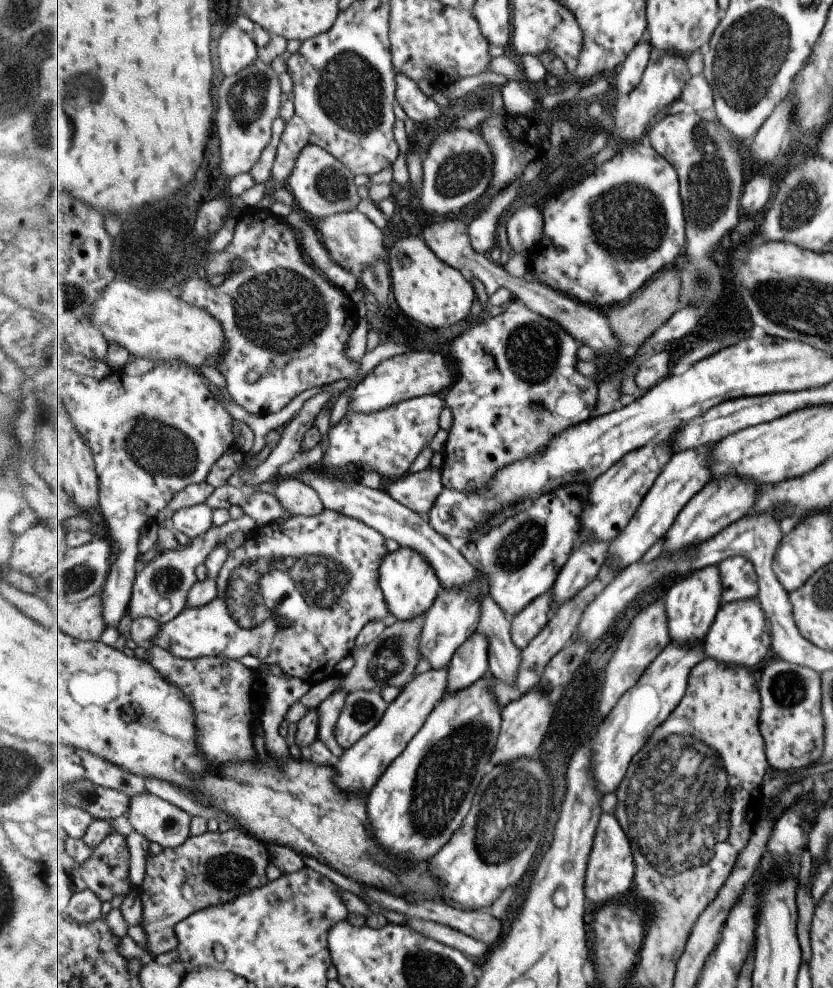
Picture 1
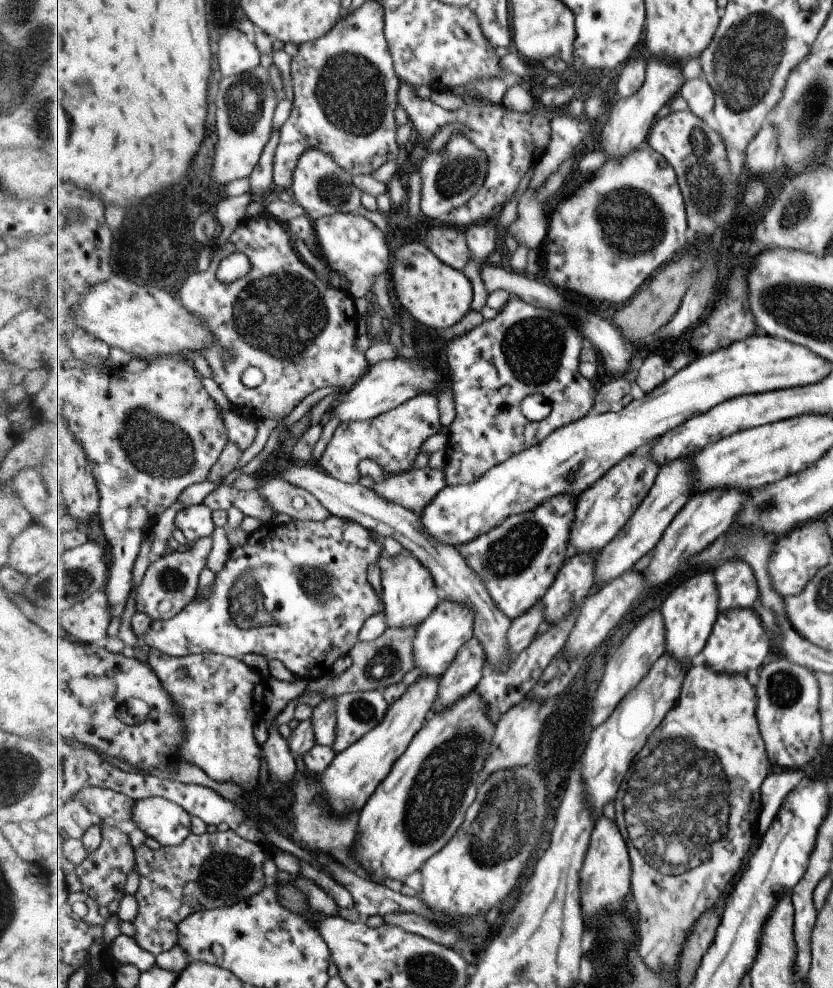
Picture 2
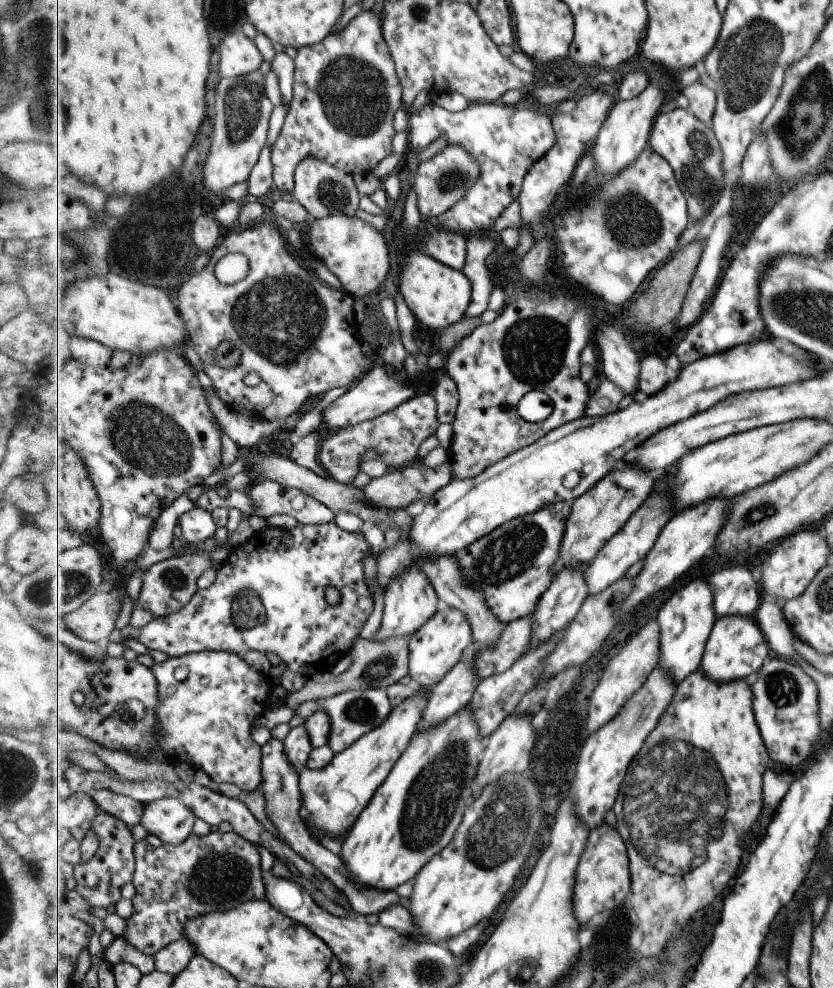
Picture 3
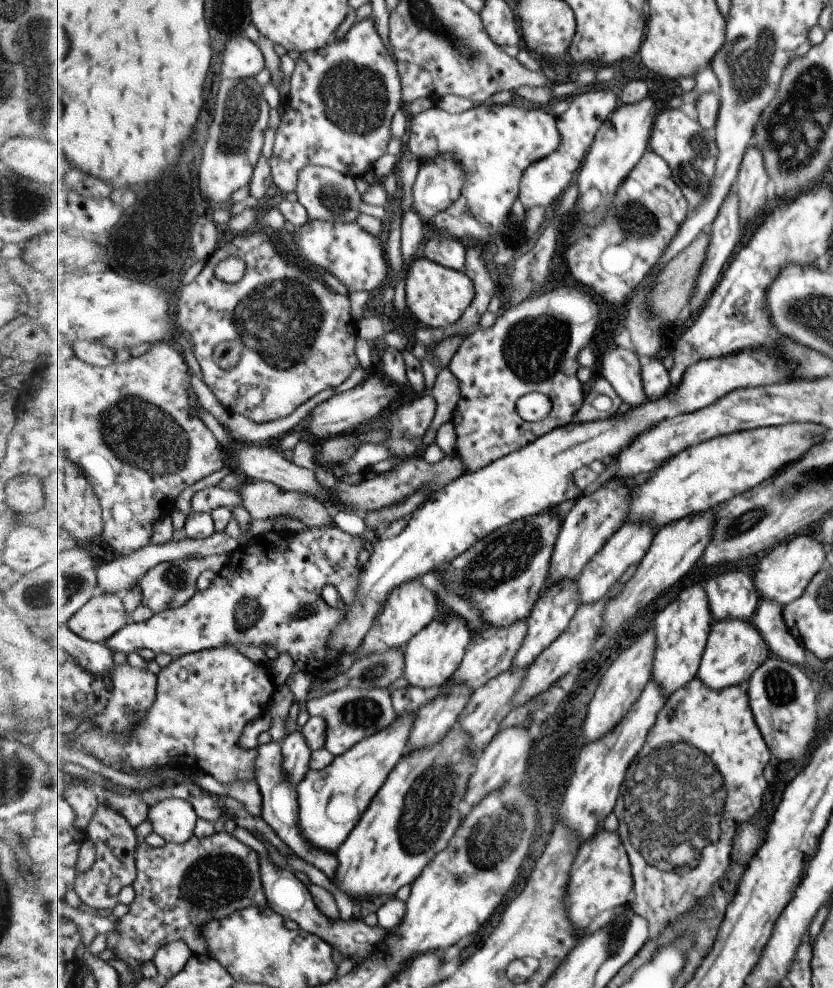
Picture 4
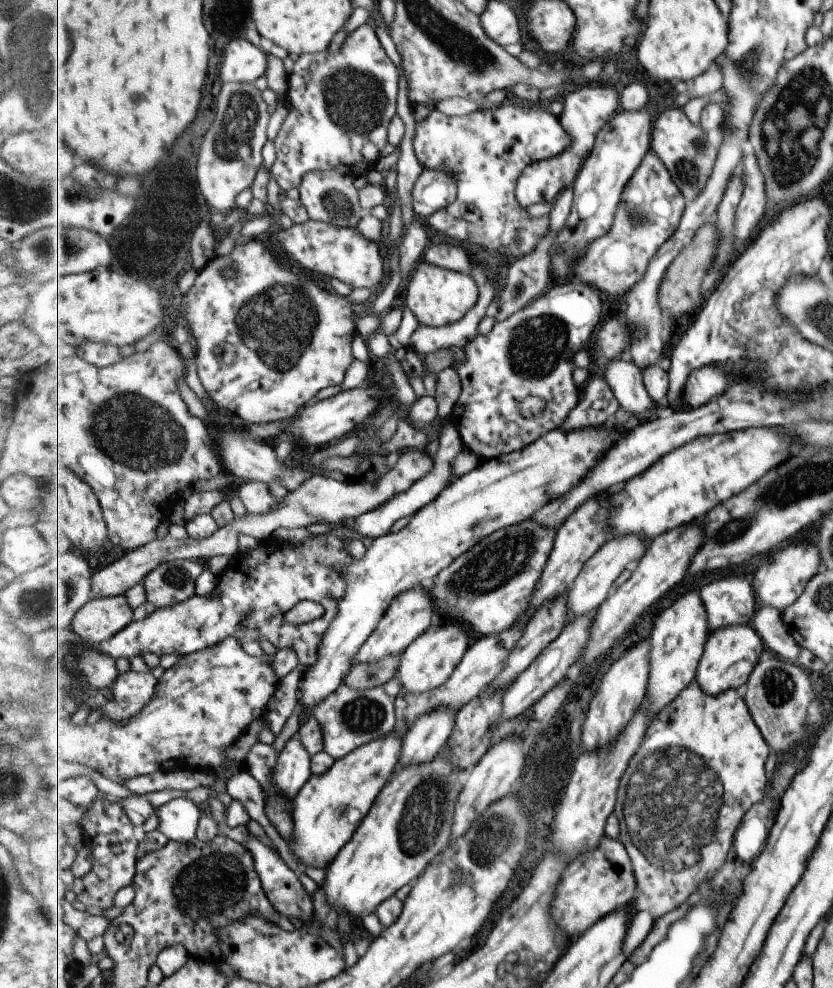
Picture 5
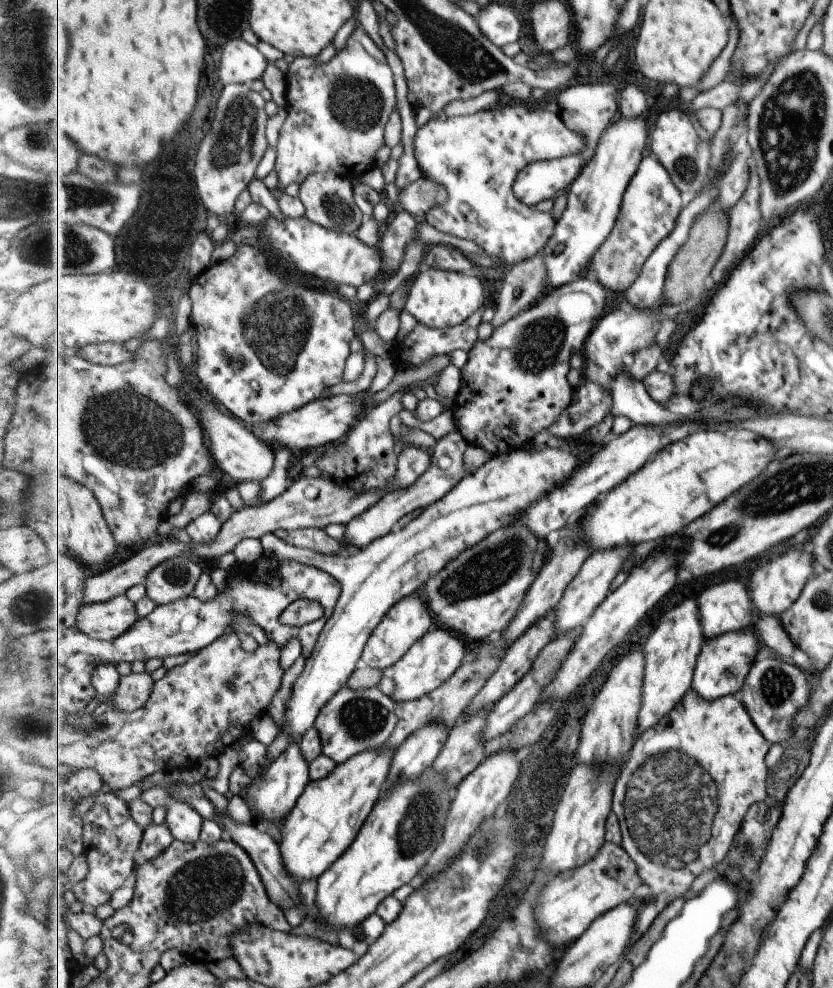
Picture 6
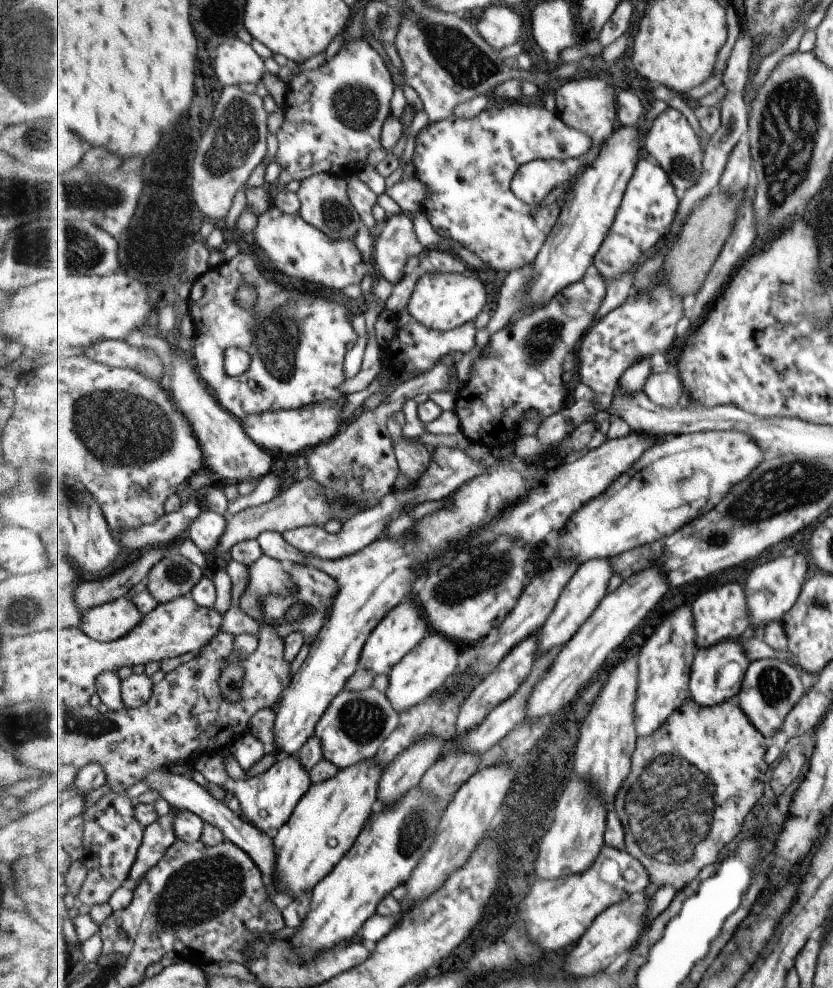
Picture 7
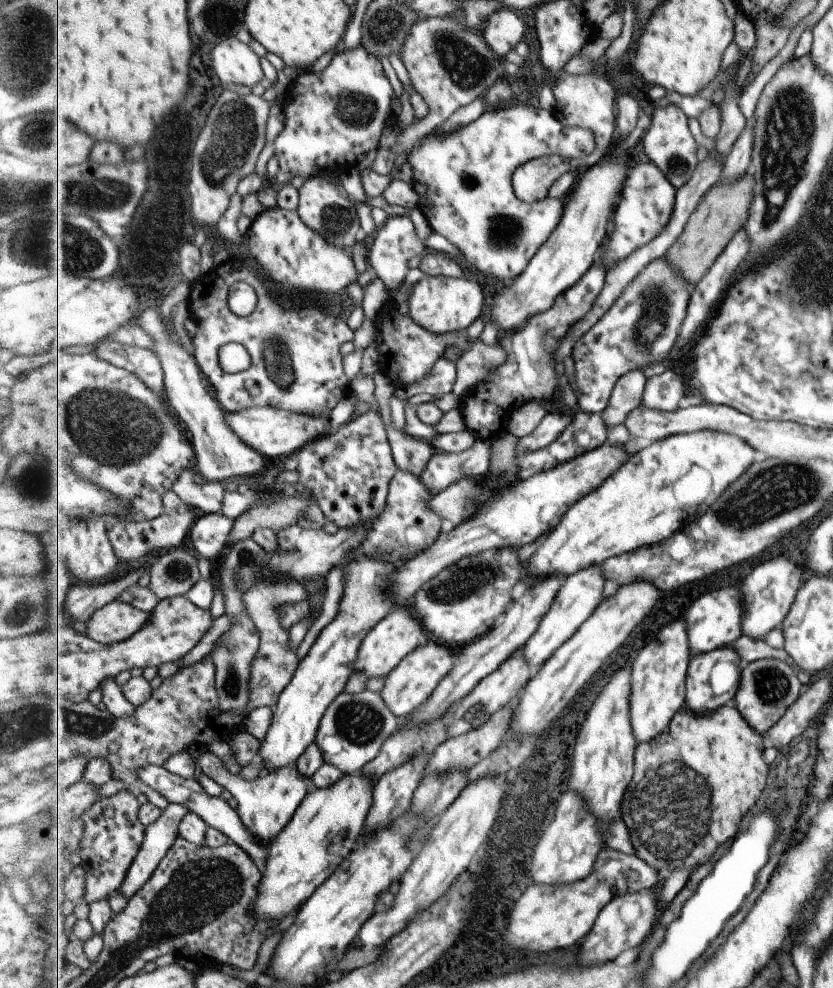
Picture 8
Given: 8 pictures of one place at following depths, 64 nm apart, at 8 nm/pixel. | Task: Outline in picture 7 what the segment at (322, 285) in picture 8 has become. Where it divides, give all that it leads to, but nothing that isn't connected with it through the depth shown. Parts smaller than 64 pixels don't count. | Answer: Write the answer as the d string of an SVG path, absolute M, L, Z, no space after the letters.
M275 206L259 216L253 231L255 243L277 270L291 278L314 282L315 287L323 286L342 291L345 286L361 284L367 274L374 276L375 265L372 260L363 260L353 239L332 239L320 228L309 224L301 214L287 214Z

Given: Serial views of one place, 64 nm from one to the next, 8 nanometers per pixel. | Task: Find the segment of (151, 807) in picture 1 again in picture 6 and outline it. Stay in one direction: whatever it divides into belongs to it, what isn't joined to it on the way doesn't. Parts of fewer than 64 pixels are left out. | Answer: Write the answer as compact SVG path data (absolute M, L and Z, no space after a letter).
M170 802L166 822L176 840L193 843L201 838L204 819L191 804L187 806L185 802Z

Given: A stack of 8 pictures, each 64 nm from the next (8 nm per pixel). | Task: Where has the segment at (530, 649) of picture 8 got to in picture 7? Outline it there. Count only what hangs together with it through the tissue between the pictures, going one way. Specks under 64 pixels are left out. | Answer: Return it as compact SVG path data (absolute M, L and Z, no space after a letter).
M611 557L591 559L581 564L575 576L561 593L555 610L537 632L539 639L537 657L549 652L553 647L565 646L579 632L579 629L593 616L602 600L608 595L607 586L609 586L609 580L613 578L614 573L614 564Z

